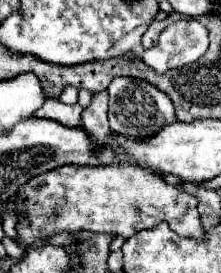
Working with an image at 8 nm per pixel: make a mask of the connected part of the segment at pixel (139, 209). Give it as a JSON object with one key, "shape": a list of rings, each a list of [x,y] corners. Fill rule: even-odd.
{"shape":[[[60,166],[40,174],[18,192],[24,196],[24,228],[18,228],[22,246],[36,238],[48,238],[54,232],[114,232],[114,236],[130,238],[140,230],[148,230],[166,222],[178,236],[204,238],[204,228],[198,216],[198,200],[176,186],[166,184],[160,176],[134,166]]]}

